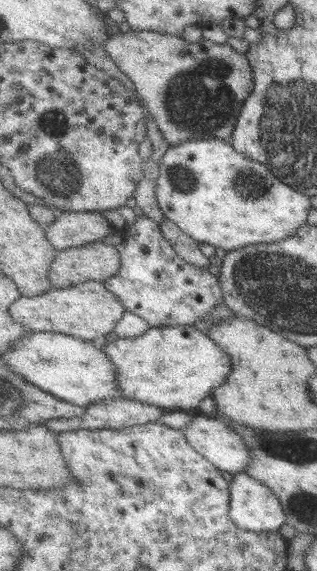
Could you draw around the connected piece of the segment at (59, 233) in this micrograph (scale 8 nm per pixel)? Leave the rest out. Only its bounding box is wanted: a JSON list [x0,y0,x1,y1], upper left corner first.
[45,211,115,250]

